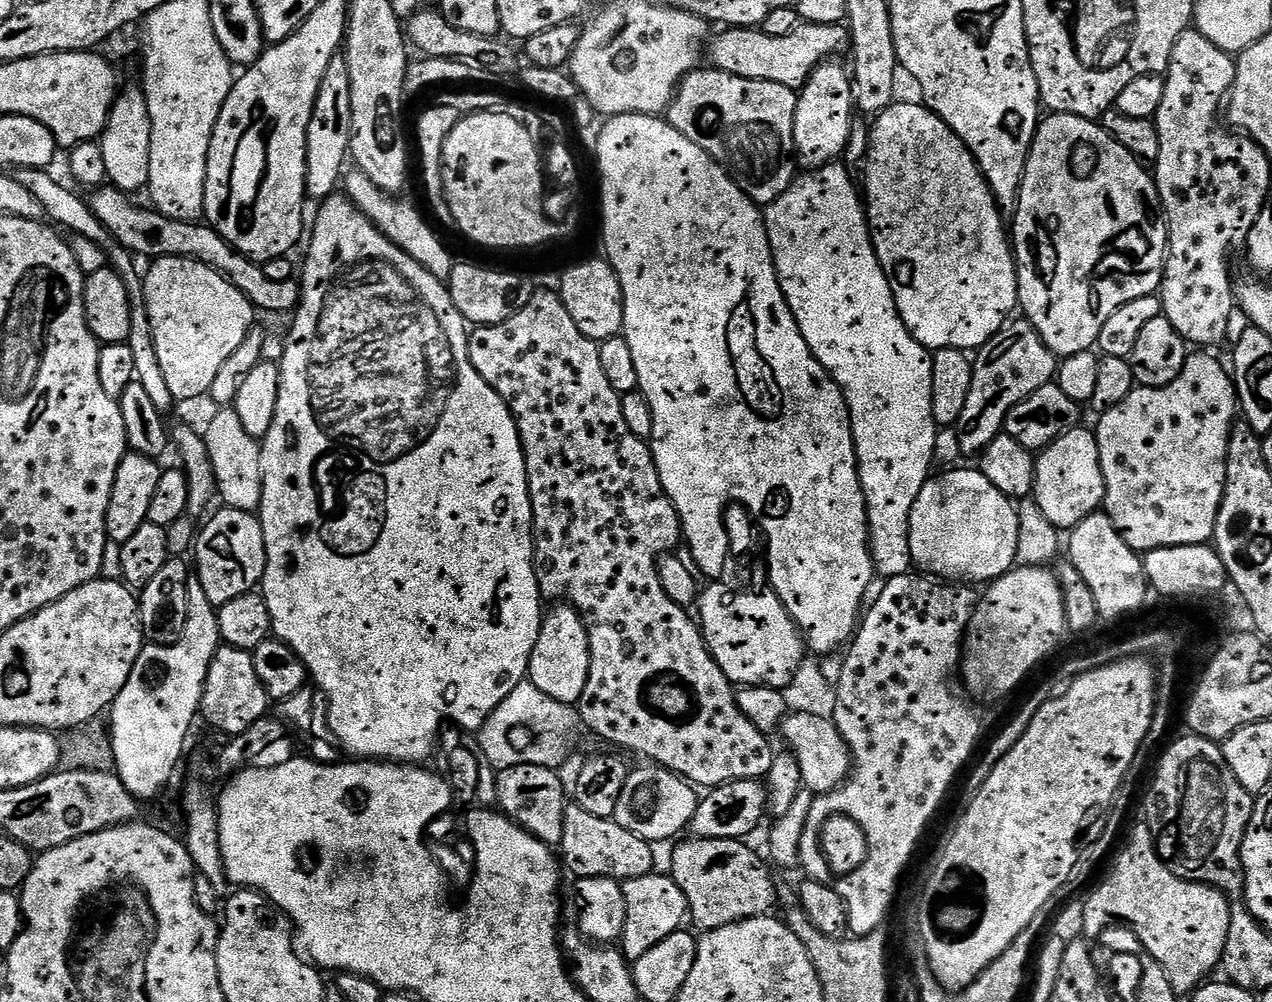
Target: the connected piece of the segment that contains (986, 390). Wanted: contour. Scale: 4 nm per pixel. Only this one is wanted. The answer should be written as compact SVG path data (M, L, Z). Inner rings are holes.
M1016 319L1005 324L1001 332L994 334L994 338L986 341L975 353L970 398L966 398L966 407L962 409L962 414L954 426L958 434L958 443L965 457L979 457L984 448L990 446L990 442L994 442L996 436L1001 435L1006 414L1010 414L1010 410L1018 406L1022 398L1034 394L1034 390L1053 383L1058 367L1058 357L1044 345L1038 330L1034 330L1029 320Z

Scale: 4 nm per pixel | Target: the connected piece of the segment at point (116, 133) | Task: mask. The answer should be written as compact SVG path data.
M139 87L128 88L117 95L108 115L108 124L98 141L105 158L106 176L111 187L129 194L147 189L150 170L150 110Z

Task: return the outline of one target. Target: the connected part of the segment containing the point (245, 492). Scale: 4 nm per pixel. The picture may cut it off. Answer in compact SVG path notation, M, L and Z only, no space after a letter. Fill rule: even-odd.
M232 406L216 410L216 413L209 418L208 425L202 428L202 435L206 442L210 466L214 470L219 499L224 499L223 503L234 510L255 513L260 507L264 493L260 461L261 441L246 434L242 421Z

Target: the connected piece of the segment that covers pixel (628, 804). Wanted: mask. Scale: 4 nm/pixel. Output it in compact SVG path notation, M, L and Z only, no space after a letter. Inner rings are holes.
M644 766L629 771L626 786L622 786L622 794L618 794L615 820L622 830L630 830L630 834L638 834L638 838L649 842L656 840L675 841L680 831L687 829L694 818L694 810L698 803L698 792L683 776L668 768Z

